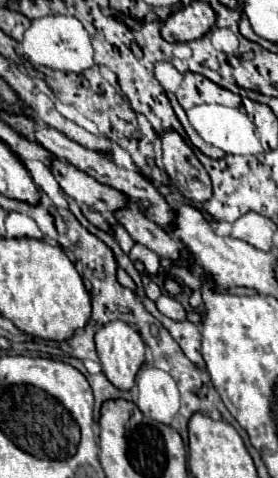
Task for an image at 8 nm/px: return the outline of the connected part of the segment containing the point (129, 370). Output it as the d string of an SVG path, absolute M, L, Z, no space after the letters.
M111 321L95 333L95 345L105 377L121 391L131 391L135 375L145 363L145 343L123 321Z

